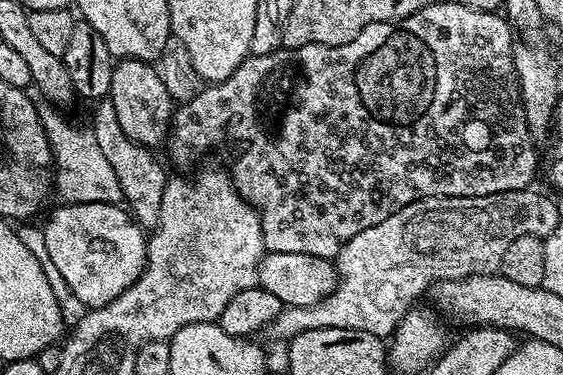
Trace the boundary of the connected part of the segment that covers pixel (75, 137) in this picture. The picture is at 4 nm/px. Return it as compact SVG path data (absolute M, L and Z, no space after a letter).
M38 96L34 98L34 107L40 116L40 124L48 136L50 151L54 157L52 167L52 186L63 203L79 202L122 202L122 189L116 172L112 172L112 164L108 164L104 152L100 152L100 144L96 144L93 133L89 129L81 130L73 126L62 115L63 111L48 99Z

